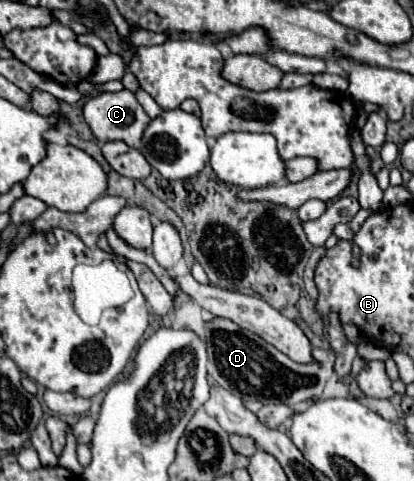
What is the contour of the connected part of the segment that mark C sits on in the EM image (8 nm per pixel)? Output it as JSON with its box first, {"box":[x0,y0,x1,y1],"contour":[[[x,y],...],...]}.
{"box":[84,89,150,149],"contour":[[[124,89],[120,93],[106,93],[106,95],[92,97],[84,105],[84,119],[98,141],[104,141],[104,143],[106,141],[124,141],[132,149],[140,149],[142,133],[150,123],[150,117],[142,109],[142,105],[136,101],[134,93],[128,89]]]}

